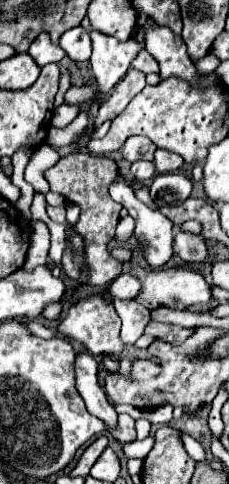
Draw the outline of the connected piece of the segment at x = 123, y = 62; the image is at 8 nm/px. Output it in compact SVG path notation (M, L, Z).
M95 30L91 32L91 40L93 40L91 70L97 80L97 96L91 100L87 114L93 120L97 116L97 110L101 108L103 100L107 98L107 94L125 76L125 72L131 68L131 62L145 48L145 44L135 38L119 42L117 38L99 34Z

